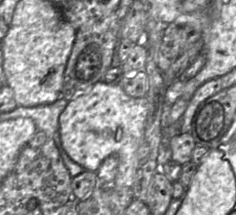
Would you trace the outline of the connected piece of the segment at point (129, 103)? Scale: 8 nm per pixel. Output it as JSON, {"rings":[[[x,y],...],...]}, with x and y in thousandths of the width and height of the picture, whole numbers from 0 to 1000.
{"rings":[[[419,377],[297,465],[250,544],[263,679],[284,721],[360,795],[411,800],[466,721],[500,730],[500,786],[479,842],[492,870],[555,870],[576,791],[581,702],[606,660],[631,521],[619,451],[542,447],[504,391]]]}

